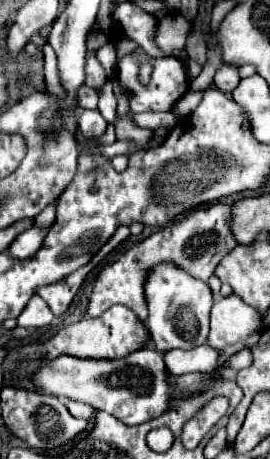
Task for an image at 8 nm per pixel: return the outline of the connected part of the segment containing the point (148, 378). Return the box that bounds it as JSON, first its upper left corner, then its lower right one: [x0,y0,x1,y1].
[29,349,179,425]

